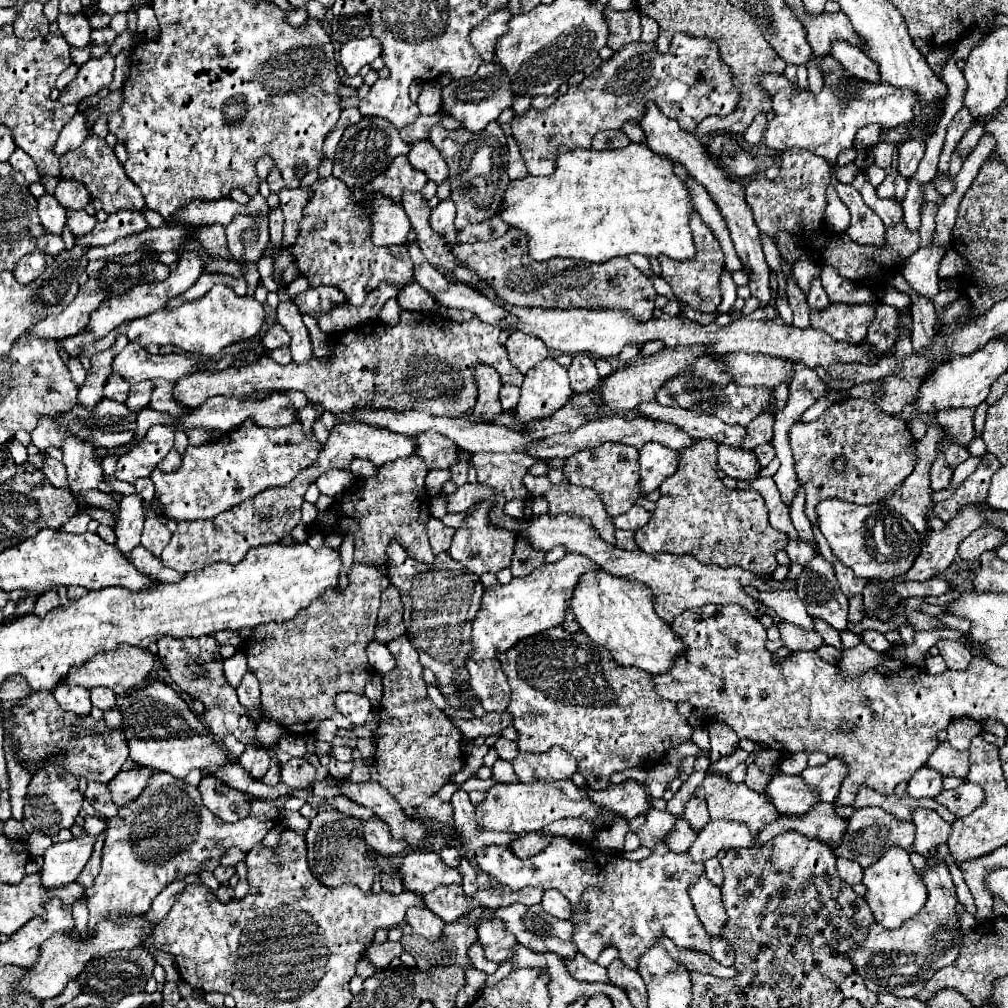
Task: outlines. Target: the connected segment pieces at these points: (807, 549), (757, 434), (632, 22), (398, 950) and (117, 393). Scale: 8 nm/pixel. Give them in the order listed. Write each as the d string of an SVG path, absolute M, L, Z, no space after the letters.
M798 538L798 540L788 540L785 550L789 554L791 562L797 562L797 564L805 566L814 558L818 547L814 542L808 543Z
M759 414L755 420L747 424L747 438L743 438L743 450L753 450L763 442L771 442L773 438L773 414Z
M605 8L605 16L609 22L609 38L607 46L613 52L619 52L623 46L637 42L641 36L641 22L637 10L625 10L617 12L611 8Z
M373 940L373 944L367 948L367 954L363 954L363 958L369 960L375 968L385 968L385 966L389 966L389 962L395 956L401 956L401 954L403 954L403 948L401 948L399 942L387 940L387 942L379 944L379 942Z
M113 374L111 378L107 378L107 382L103 386L103 394L105 394L105 398L109 398L113 402L125 402L125 398L129 394L129 384L123 378L119 378L117 374Z

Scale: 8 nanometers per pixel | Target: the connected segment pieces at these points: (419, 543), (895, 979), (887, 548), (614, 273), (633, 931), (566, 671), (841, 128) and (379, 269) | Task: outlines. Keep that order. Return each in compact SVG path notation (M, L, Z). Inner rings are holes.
M417 454L383 464L377 468L375 476L357 478L357 482L349 490L345 490L337 502L333 502L325 510L319 510L319 516L309 526L309 530L321 532L323 536L331 536L331 534L347 536L347 534L351 534L355 538L355 564L375 564L375 566L379 566L381 574L387 574L385 560L387 560L387 546L391 542L399 542L405 548L405 552L419 562L433 562L435 554L431 552L429 538L427 538L427 522L431 518L431 514L429 514L431 500L429 500L429 496L425 492L425 484L423 484L425 474L427 474L427 466L425 466L423 458L419 458Z
M931 858L929 864L933 868L923 876L923 884L927 888L927 904L923 906L923 910L895 930L887 930L879 924L873 924L869 928L867 940L847 952L855 966L855 972L863 976L865 986L871 992L911 998L927 984L927 980L939 968L955 962L961 950L963 932L959 926L959 916L955 912L957 894L949 868L937 858Z
M827 500L817 506L819 530L827 538L833 556L851 568L859 578L887 582L893 576L905 574L921 548L917 530L895 510L879 502L879 506L859 506L845 500Z
M509 230L505 236L489 242L475 244L459 244L449 246L459 262L467 262L471 270L483 278L483 282L491 282L495 286L495 294L503 298L503 302L511 302L513 306L539 306L539 308L607 308L607 310L623 310L627 314L635 314L639 322L647 322L653 316L653 302L657 298L649 278L639 272L627 258L611 258L611 262L591 264L591 262L575 262L565 258L553 258L547 262L531 260L527 252L527 238L519 230Z
M653 808L651 814L647 814L647 822L637 836L653 854L639 862L627 860L617 852L605 854L593 850L567 836L555 836L545 850L527 860L515 856L511 848L487 846L483 850L485 856L475 856L475 862L483 872L513 890L539 886L541 890L555 888L565 894L573 910L569 920L575 924L571 940L591 962L597 960L601 950L615 946L625 966L635 970L639 956L653 946L655 938L667 936L681 948L703 950L713 960L730 967L735 959L732 946L722 938L711 938L707 930L703 930L687 894L687 886L703 872L703 862L691 862L691 856L675 854L663 844L663 836L667 836L675 822L677 818L669 812ZM579 904L583 904L583 908L579 908Z
M555 626L543 634L535 634L535 638L525 638L511 650L499 652L497 660L511 686L507 710L513 714L515 728L519 730L519 750L545 752L549 746L561 744L577 760L577 772L587 780L591 790L607 788L611 776L625 768L651 770L663 760L667 750L691 738L693 730L687 718L675 712L677 706L673 702L657 696L645 670L619 666L603 646L581 630L571 634L563 626Z
M761 74L759 84L771 96L775 118L765 130L765 144L775 152L785 152L793 146L805 148L815 156L827 160L835 166L837 158L853 146L855 134L867 124L881 124L895 128L907 124L913 118L915 94L909 90L899 90L887 86L885 82L863 82L855 78L841 78L835 86L823 84L821 92L811 92L811 88L801 88L791 82L785 74Z
M337 178L317 180L311 184L313 200L303 208L299 238L291 246L297 268L305 274L311 286L337 286L353 306L361 306L371 290L381 282L391 282L399 288L411 282L413 262L407 246L375 246L369 240L371 222L365 210L351 198L347 186Z

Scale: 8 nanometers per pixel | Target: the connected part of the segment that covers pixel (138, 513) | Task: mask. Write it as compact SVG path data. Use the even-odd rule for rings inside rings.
M139 494L133 496L123 496L119 502L119 514L117 514L117 524L115 524L115 546L121 550L123 556L129 556L135 546L139 546L145 514L141 508L143 498Z

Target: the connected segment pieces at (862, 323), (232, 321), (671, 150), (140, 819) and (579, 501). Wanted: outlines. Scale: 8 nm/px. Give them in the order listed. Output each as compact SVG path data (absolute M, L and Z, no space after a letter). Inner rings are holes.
M829 304L825 310L811 312L811 328L819 328L835 340L859 344L869 322L875 318L875 306L861 304Z
M219 284L219 286L213 286L203 298L193 300L193 302L185 302L179 308L173 308L173 310L161 308L161 310L155 310L153 314L127 320L127 322L123 322L123 326L111 330L107 336L103 336L99 340L93 338L89 332L85 332L85 334L81 332L77 336L61 340L59 346L67 354L83 354L85 352L85 356L91 358L93 354L107 350L119 334L125 334L131 342L137 342L143 348L147 348L149 344L159 344L159 346L175 344L177 348L185 350L193 356L213 358L219 352L223 352L227 346L245 344L245 342L253 340L259 334L263 322L265 322L263 304L259 304L255 298L249 298L249 296L237 296L229 286Z
M647 102L647 108L643 110L643 118L639 120L639 126L641 130L645 132L645 142L647 146L655 152L655 154L661 154L661 156L667 156L667 158L673 158L677 162L681 162L687 172L697 180L701 182L707 192L711 194L713 202L719 206L719 212L721 216L725 218L727 222L727 228L731 232L731 240L733 240L733 246L735 246L735 252L743 264L743 270L749 274L749 290L751 290L751 296L755 296L759 300L759 306L769 306L771 302L771 288L769 288L769 266L765 262L765 256L763 256L763 248L761 248L761 238L759 238L759 228L753 220L753 214L751 214L751 208L747 206L745 202L745 194L743 194L743 184L739 180L733 180L725 174L725 170L721 166L717 166L709 156L707 156L707 150L705 146L693 138L693 134L685 132L679 128L679 124L671 118L667 118L655 104Z
M167 772L155 774L145 792L127 806L121 806L117 816L111 818L107 824L107 838L101 856L101 872L95 878L93 886L87 890L87 908L89 908L87 932L93 932L97 922L101 920L123 922L129 916L143 916L151 908L153 898L163 888L167 888L167 882L175 882L175 878L183 878L183 874L199 874L201 870L213 872L219 866L221 854L227 852L229 848L239 848L247 854L255 844L261 842L261 838L273 826L279 824L279 820L281 814L271 802L255 798L251 800L251 812L247 818L235 824L223 822L203 806L201 794L195 786Z
M525 476L525 486L531 496L545 496L549 502L549 514L559 516L559 514L575 514L575 516L587 516L593 526L599 530L601 538L605 542L615 544L615 526L613 518L605 512L603 502L591 488L581 488L581 486L559 486L551 484L547 476Z

